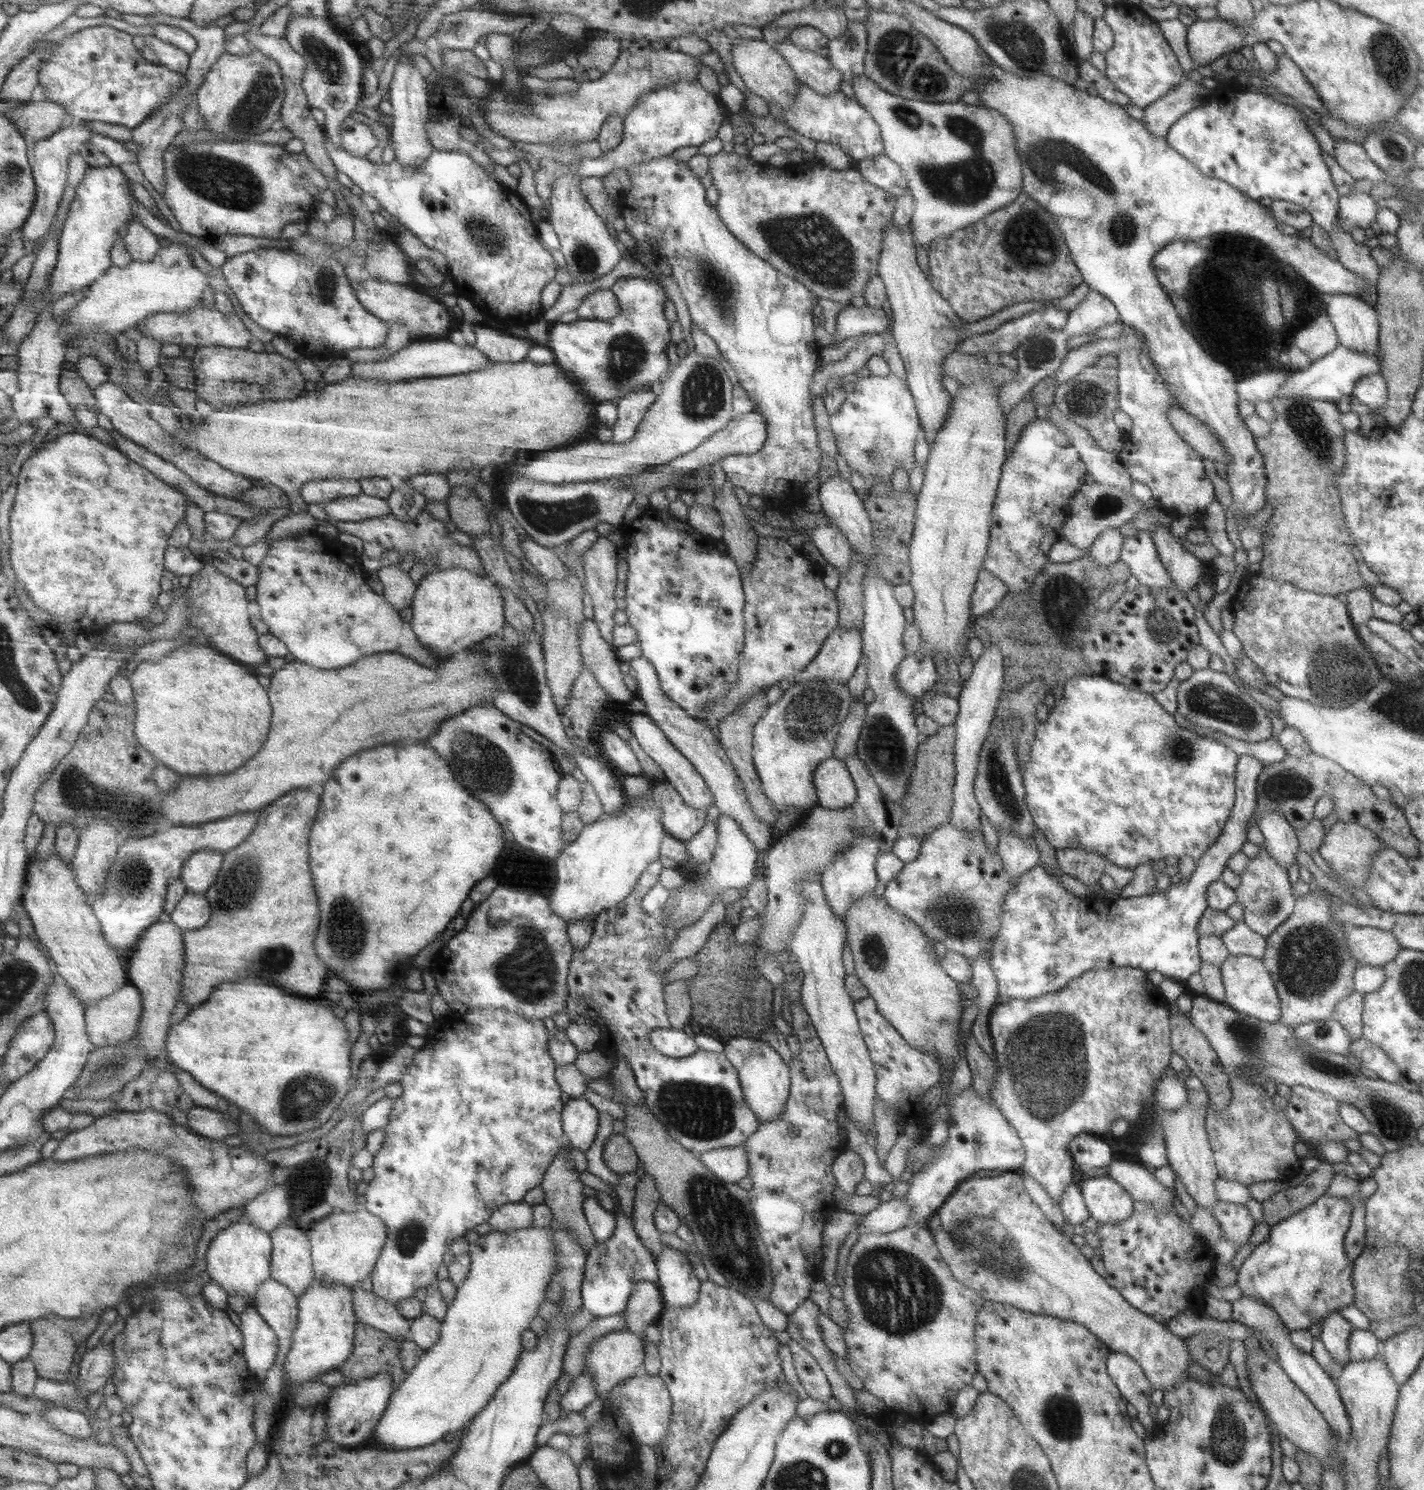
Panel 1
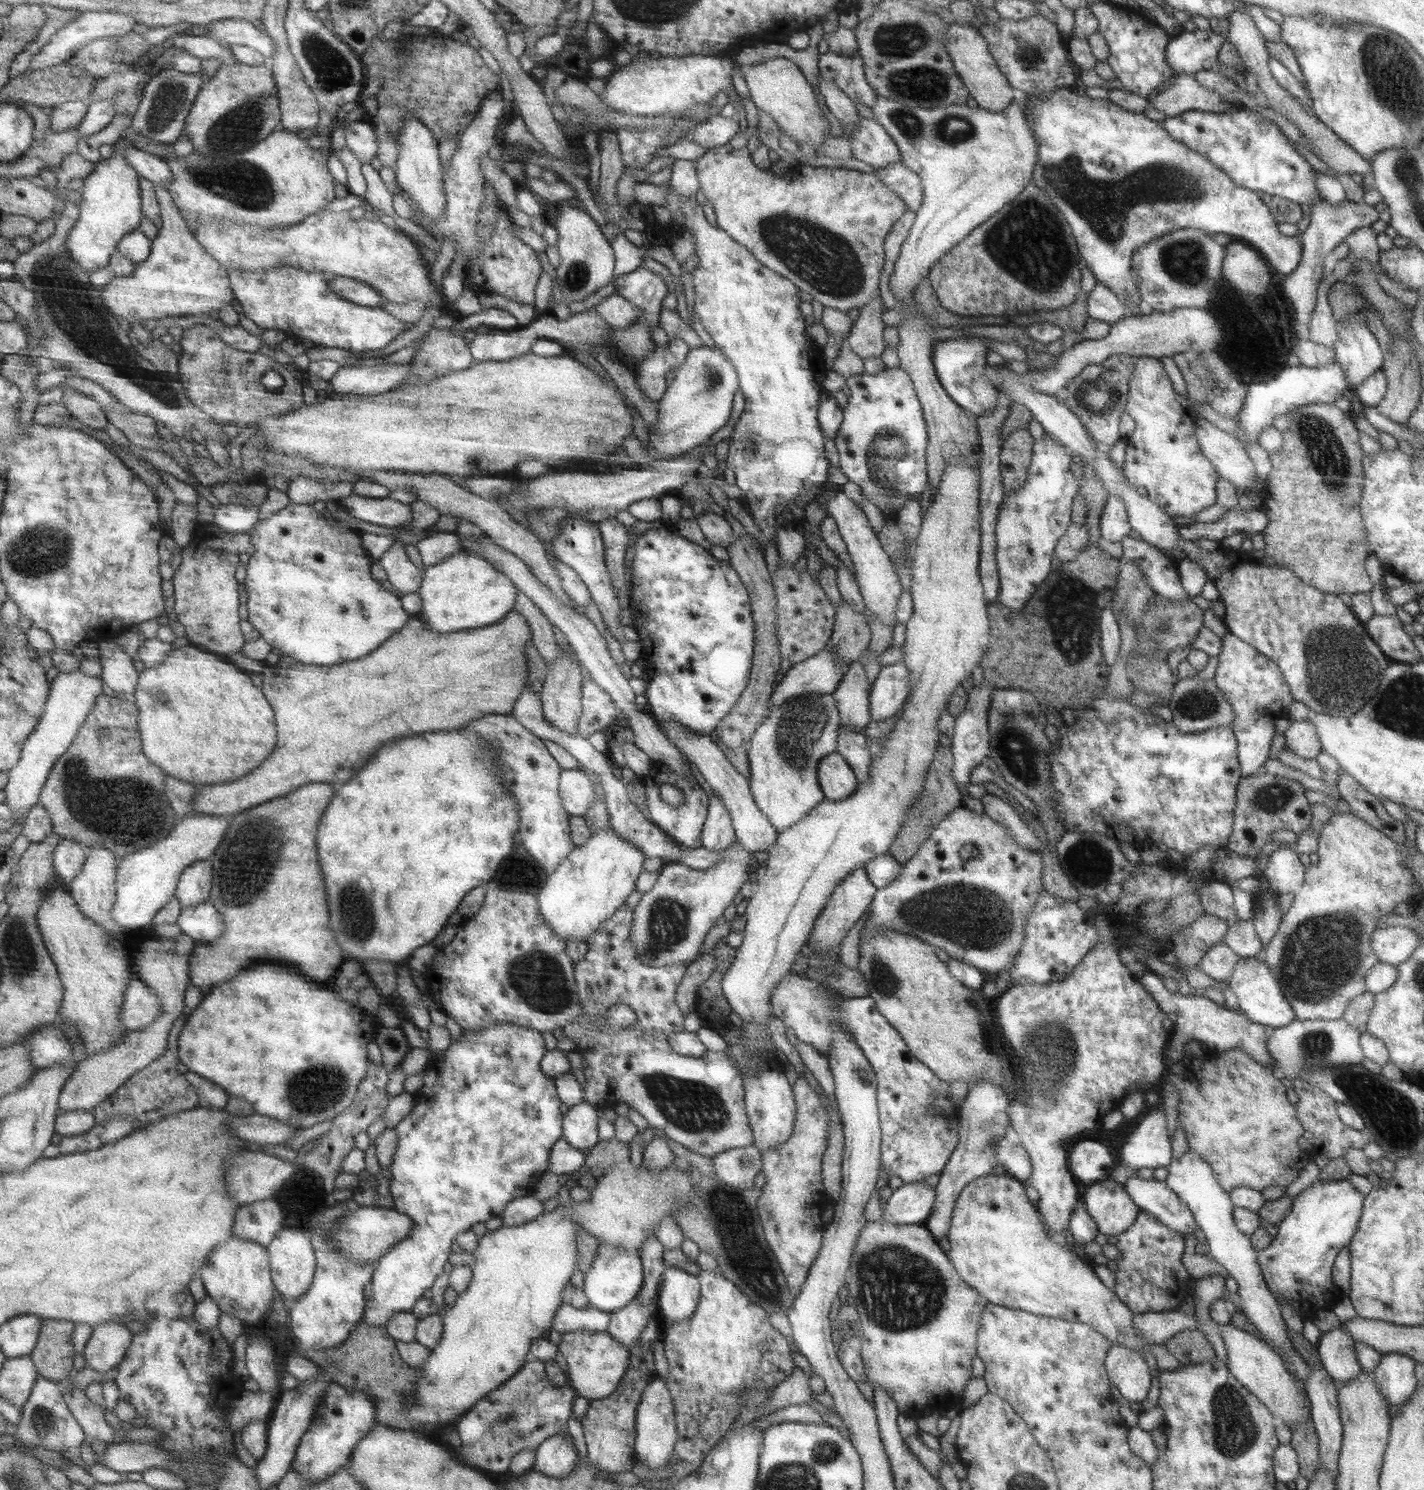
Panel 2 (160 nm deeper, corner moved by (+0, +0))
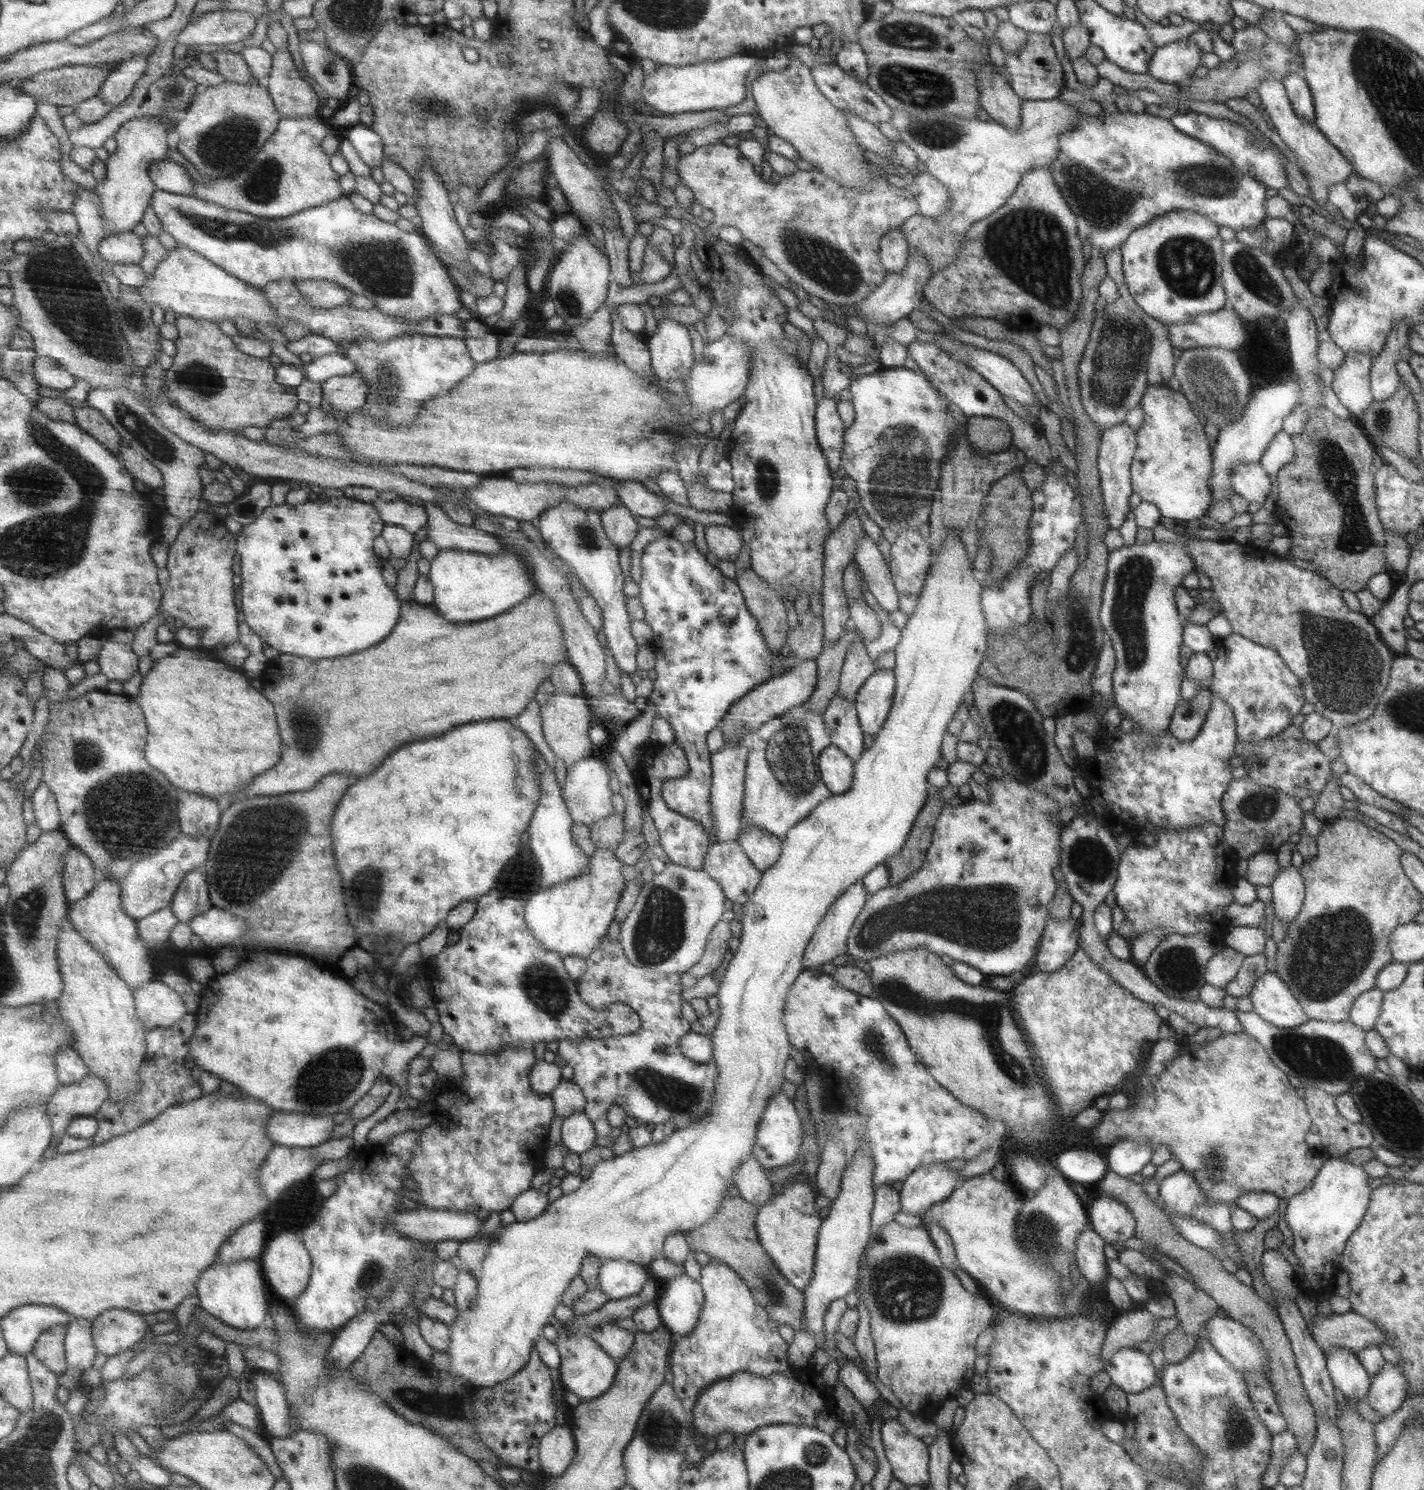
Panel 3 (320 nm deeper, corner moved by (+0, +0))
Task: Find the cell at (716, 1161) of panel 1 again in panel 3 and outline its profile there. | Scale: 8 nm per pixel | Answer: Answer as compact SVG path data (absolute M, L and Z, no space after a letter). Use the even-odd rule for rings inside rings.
M754 1156L748 1157L740 1168L734 1184L740 1191L740 1197L754 1206L764 1206L774 1199L772 1182L766 1176L767 1171L762 1168Z

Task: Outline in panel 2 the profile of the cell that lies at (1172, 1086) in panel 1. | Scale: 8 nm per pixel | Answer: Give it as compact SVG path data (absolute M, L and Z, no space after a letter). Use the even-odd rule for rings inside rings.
M1164 1105L1148 1114L1140 1122L1135 1132L1130 1134L1120 1150L1120 1160L1124 1166L1140 1168L1160 1168L1172 1163L1172 1146L1167 1131Z

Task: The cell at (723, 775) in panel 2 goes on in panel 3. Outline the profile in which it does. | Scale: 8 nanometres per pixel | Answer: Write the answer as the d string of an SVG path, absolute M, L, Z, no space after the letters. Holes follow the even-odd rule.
M742 822L737 841L752 861L752 864L762 872L766 872L775 862L778 862L783 840L774 836L771 832L745 824Z

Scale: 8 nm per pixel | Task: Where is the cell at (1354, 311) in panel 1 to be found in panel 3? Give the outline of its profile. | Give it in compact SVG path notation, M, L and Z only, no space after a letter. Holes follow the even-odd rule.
M1346 352L1342 366L1335 370L1331 389L1351 412L1353 419L1362 418L1373 403L1371 366L1375 356L1363 352Z

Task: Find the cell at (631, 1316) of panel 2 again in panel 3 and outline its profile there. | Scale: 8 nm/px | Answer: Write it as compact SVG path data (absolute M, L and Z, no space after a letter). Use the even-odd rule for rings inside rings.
M598 1326L589 1334L601 1347L611 1355L616 1364L629 1354L635 1339L634 1329L624 1327Z

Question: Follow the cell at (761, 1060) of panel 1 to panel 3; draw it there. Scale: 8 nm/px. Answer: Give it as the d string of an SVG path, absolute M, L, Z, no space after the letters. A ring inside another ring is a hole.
M781 1090L778 1094L770 1097L766 1110L762 1113L762 1119L758 1123L758 1133L756 1133L754 1149L752 1149L754 1159L765 1171L782 1168L782 1166L792 1166L800 1155L802 1136L804 1136L804 1131L797 1106Z

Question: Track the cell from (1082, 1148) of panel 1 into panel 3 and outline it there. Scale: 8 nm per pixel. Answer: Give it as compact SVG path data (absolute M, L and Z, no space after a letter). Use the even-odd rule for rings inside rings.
M1068 1150L1056 1158L1056 1167L1069 1181L1096 1184L1109 1169L1106 1158L1090 1150Z

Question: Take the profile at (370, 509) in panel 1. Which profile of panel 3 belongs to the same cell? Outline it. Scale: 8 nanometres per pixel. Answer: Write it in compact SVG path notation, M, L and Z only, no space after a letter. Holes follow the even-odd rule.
M402 498L397 501L379 500L376 506L385 523L401 526L412 534L420 532L427 524L427 510L421 503L411 503Z

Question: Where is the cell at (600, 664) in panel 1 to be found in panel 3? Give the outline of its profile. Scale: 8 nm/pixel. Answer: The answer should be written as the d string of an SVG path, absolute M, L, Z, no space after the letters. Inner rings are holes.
M420 502L427 510L427 539L438 548L496 554L505 549L492 533L454 522L438 505Z

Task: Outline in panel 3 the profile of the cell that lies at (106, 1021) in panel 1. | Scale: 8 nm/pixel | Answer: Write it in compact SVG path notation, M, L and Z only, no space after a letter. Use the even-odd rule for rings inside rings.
M154 980L142 988L136 988L135 995L140 1018L148 1029L170 1028L188 1016L184 998L166 982Z

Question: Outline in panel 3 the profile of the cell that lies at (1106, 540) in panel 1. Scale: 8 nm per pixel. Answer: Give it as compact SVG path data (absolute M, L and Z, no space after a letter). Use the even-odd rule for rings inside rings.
M1128 423L1117 424L1109 429L1104 429L1098 449L1097 467L1101 476L1103 503L1105 504L1106 512L1108 512L1106 518L1108 518L1111 528L1118 529L1124 522L1125 516L1132 510L1129 498L1133 493L1131 464L1137 449L1136 432L1137 430Z

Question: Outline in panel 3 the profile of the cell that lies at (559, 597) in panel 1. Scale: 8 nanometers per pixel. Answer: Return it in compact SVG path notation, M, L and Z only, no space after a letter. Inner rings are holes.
M555 690L552 698L548 699L546 706L541 708L541 721L546 742L554 751L556 758L561 758L570 769L579 760L596 754L596 746L589 737L590 722L592 722L593 712L585 694L566 694L561 690Z

